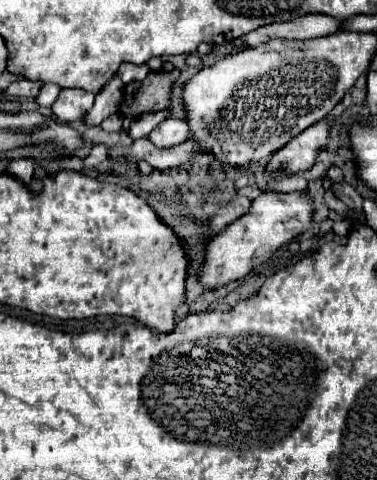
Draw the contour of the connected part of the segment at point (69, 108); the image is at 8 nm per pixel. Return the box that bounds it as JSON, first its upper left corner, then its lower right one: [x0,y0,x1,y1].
[52,89,94,123]

